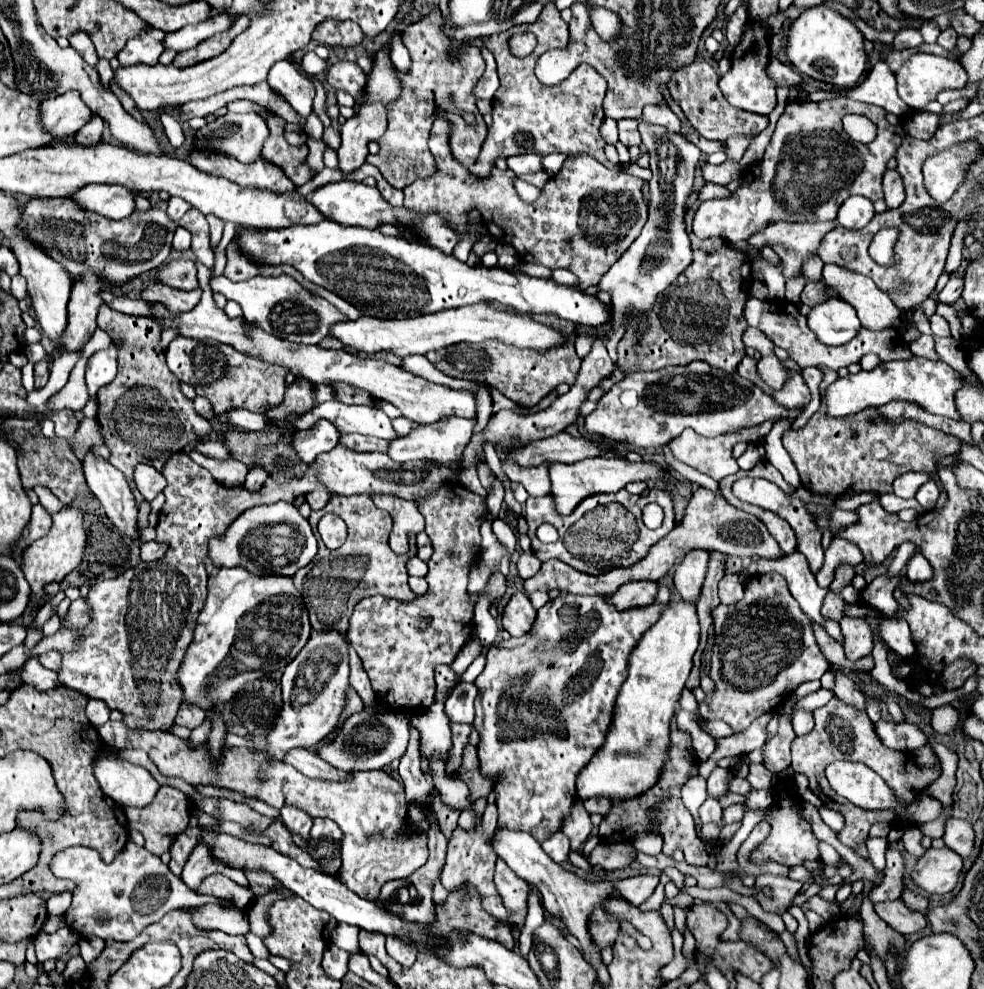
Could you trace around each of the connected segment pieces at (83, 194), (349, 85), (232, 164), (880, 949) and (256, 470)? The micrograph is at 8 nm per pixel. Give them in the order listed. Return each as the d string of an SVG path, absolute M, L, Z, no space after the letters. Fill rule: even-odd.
M90 184L78 190L72 200L84 204L88 210L112 218L122 220L136 210L136 192L126 190L124 186L106 186L106 184Z
M340 60L340 62L334 62L328 68L326 82L332 88L344 90L344 92L348 92L352 96L358 96L364 90L364 86L366 86L366 74L356 62Z
M188 150L188 160L202 172L228 178L246 188L264 188L274 192L292 192L294 184L286 178L280 166L266 162L258 156L252 164L242 164L236 158L226 158L226 154L202 154L202 150Z
M864 878L864 890L862 890L862 906L860 906L860 918L864 920L864 940L866 950L878 954L880 958L886 958L888 946L894 944L898 948L898 954L904 954L904 936L896 934L878 914L874 912L874 904L870 900L872 880Z
M252 466L252 468L248 470L248 476L246 476L244 486L246 486L248 490L258 490L258 488L266 482L266 478L268 478L268 470L266 470L266 468L262 468L262 466Z

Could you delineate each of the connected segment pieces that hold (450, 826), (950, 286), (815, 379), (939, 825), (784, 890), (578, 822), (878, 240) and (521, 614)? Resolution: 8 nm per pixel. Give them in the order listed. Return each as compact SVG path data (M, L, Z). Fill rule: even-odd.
M434 792L432 794L432 808L434 808L434 812L438 814L438 826L440 826L440 830L446 834L446 838L450 836L450 832L458 826L458 812L454 812L454 810L446 810L446 806L440 802L440 798L438 798L438 792Z
M964 272L950 274L950 280L944 286L944 290L938 294L938 300L944 304L954 304L962 294L962 286L964 286Z
M808 367L802 370L802 378L808 384L810 392L818 390L818 384L822 381L822 372L817 367Z
M944 806L944 808L942 808L942 814L940 814L936 820L921 824L919 828L924 836L932 839L942 838L942 834L944 834L944 824L946 824L946 820L948 820L950 816L952 816L952 810Z
M760 874L756 878L756 888L758 888L758 902L760 902L760 906L764 906L764 910L768 910L768 912L782 914L782 912L788 910L790 900L802 888L802 882L794 882L794 880L780 878L780 876L772 876L772 874ZM764 886L770 886L772 888L774 898L766 898L762 894L762 888Z
M576 798L576 802L572 804L570 816L562 822L560 832L564 832L570 842L572 842L572 850L578 852L580 846L586 842L586 838L592 834L592 822L590 822L590 814L584 810L582 800Z
M884 228L878 232L870 244L870 256L878 264L894 264L894 244L898 240L896 228Z
M516 590L502 612L504 630L508 630L510 636L522 636L522 634L530 632L534 620L536 620L536 610L530 604L528 596L524 592Z

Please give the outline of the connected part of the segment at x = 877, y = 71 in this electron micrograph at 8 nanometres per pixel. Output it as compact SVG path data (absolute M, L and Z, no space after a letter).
M878 60L870 70L868 78L862 84L854 86L854 90L830 94L830 98L832 96L846 96L856 102L876 104L884 108L888 114L894 114L898 118L906 118L912 112L910 106L906 106L902 98L896 94L896 78L884 60Z

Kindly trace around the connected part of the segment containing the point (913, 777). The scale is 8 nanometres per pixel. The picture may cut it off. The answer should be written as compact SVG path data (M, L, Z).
M832 698L826 706L814 710L814 718L816 718L816 726L812 728L812 732L808 732L806 736L796 736L792 742L792 768L796 774L804 774L808 778L810 790L828 808L832 808L844 816L844 828L838 832L838 840L842 844L846 844L848 848L852 848L862 858L870 860L868 850L864 846L864 840L868 838L870 826L874 822L888 822L890 824L894 820L894 814L892 812L866 812L866 810L854 806L852 802L844 800L834 790L830 790L830 784L824 776L824 768L836 760L864 762L888 782L888 786L894 790L894 794L900 798L900 802L910 804L910 800L916 798L916 794L926 790L926 786L930 786L942 774L942 766L936 764L932 768L924 768L914 760L912 754L900 752L900 750L890 750L888 746L884 746L880 742L868 714L862 714L862 710L854 710L852 706L846 706L838 698Z

